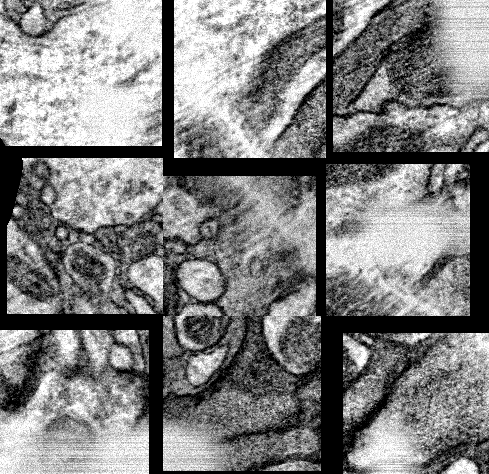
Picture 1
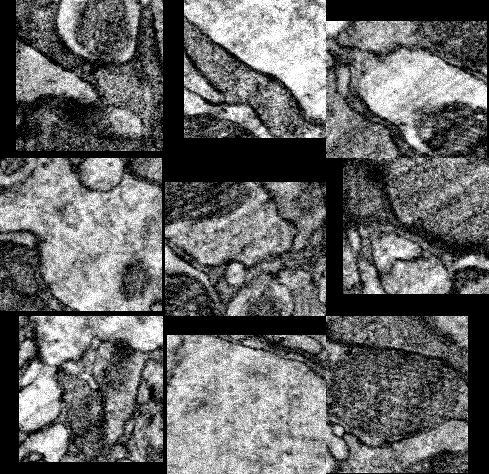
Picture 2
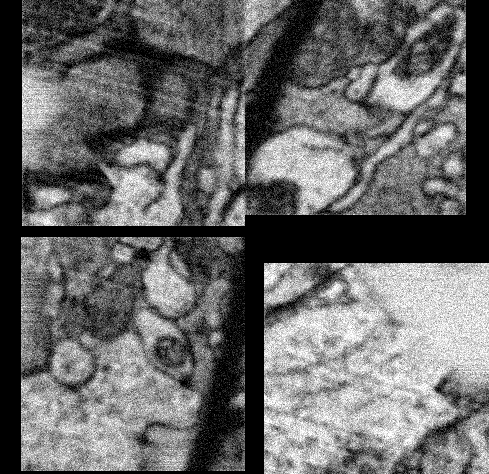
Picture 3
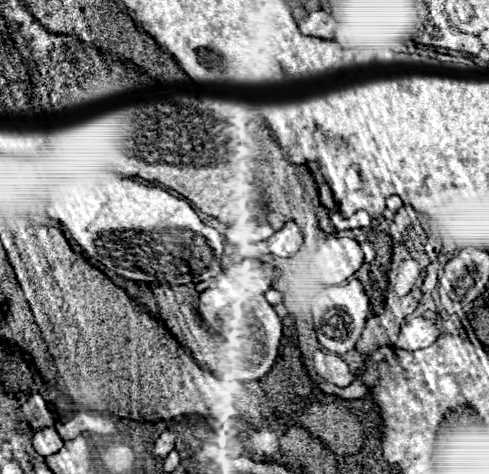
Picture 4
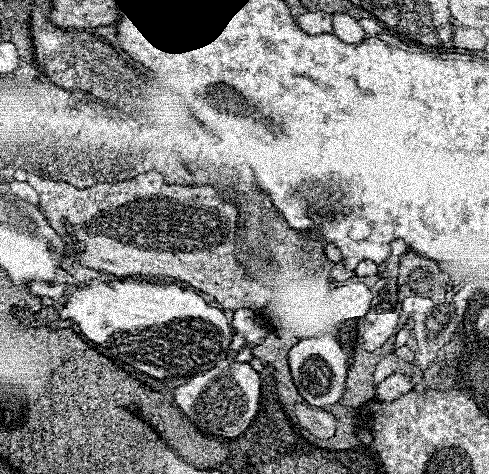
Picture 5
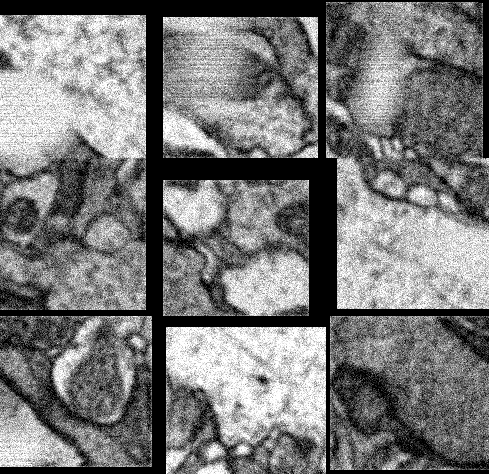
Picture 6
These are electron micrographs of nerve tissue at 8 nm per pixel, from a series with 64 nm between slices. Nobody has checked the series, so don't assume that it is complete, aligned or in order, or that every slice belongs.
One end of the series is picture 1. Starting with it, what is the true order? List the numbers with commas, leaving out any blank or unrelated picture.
1, 5, 4, 6, 2, 3

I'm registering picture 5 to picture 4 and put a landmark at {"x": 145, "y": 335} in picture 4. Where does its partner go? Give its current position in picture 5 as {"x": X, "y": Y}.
{"x": 126, "y": 428}

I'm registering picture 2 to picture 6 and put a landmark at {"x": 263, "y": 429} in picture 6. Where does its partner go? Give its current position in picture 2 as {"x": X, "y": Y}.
{"x": 80, "y": 346}

